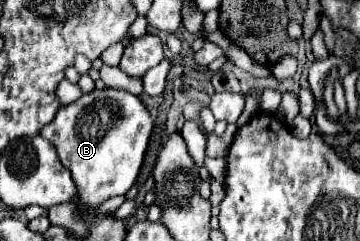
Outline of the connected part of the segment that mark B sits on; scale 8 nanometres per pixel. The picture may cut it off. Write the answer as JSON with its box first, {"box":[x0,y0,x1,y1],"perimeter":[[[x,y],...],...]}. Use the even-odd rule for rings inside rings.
{"box":[41,87,153,207],"perimeter":[[[107,87],[103,91],[95,89],[93,93],[85,93],[79,101],[75,101],[71,105],[63,105],[57,111],[55,119],[41,129],[41,137],[45,137],[47,141],[51,141],[55,145],[61,163],[71,171],[71,177],[77,185],[79,201],[85,205],[97,207],[103,201],[107,201],[109,197],[125,195],[131,189],[131,185],[135,183],[135,179],[139,175],[151,129],[153,129],[153,119],[139,97]]]}

